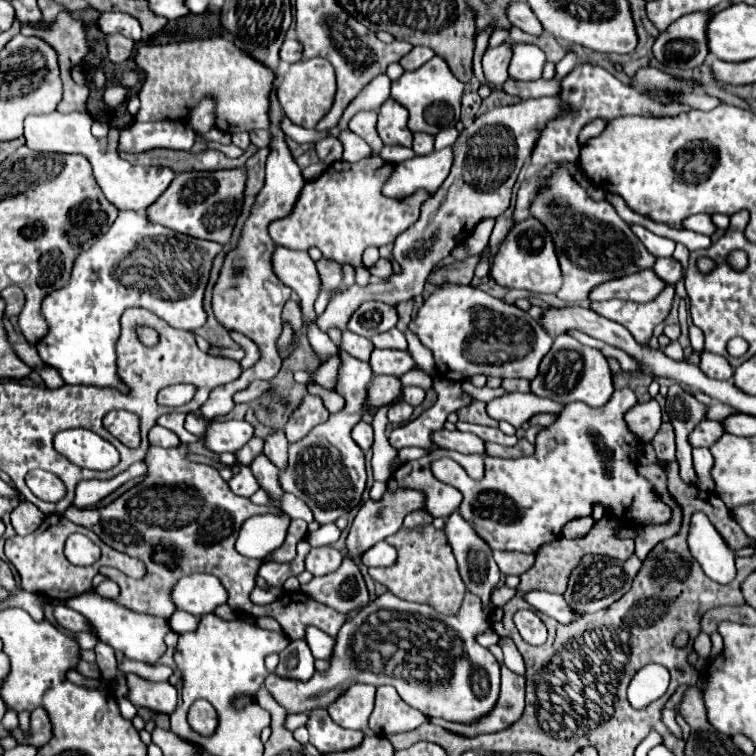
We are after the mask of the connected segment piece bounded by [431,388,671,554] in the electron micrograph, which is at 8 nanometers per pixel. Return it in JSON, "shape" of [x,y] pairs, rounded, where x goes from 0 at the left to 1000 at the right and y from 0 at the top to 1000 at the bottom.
{"shape":[[[835,513],[813,516],[806,534],[798,540],[782,540],[771,532],[747,534],[737,548],[734,558],[718,566],[708,582],[708,598],[702,603],[692,603],[684,608],[668,608],[655,603],[642,603],[642,632],[623,635],[615,622],[599,611],[597,606],[581,606],[570,614],[570,622],[583,638],[594,638],[610,648],[612,664],[607,677],[612,685],[631,701],[631,706],[644,714],[652,728],[679,728],[708,733],[716,720],[737,714],[750,690],[784,680],[784,669],[795,667],[800,680],[819,688],[819,693],[832,696],[866,696],[888,688],[888,672],[866,653],[864,640],[843,624],[845,616],[845,595],[848,582],[832,569],[827,558],[827,545],[843,534],[843,524]]]}

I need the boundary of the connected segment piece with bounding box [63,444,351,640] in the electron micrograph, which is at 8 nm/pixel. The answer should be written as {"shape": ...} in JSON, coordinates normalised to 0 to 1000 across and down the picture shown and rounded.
{"shape":[[[247,587],[224,594],[198,590],[190,610],[194,615],[192,635],[168,648],[152,664],[128,672],[91,669],[83,677],[89,688],[123,701],[142,722],[192,743],[194,759],[189,765],[157,765],[160,788],[152,794],[155,799],[179,810],[224,817],[231,802],[226,794],[218,794],[218,783],[226,780],[231,767],[247,759],[271,757],[290,765],[302,783],[300,799],[308,807],[316,807],[316,812],[329,810],[337,817],[364,817],[385,847],[403,844],[403,828],[409,825],[425,831],[440,844],[446,841],[454,823],[464,815],[448,812],[440,804],[422,799],[419,794],[411,794],[401,786],[385,786],[385,798],[373,804],[369,804],[369,794],[353,802],[337,802],[329,794],[329,786],[337,778],[340,754],[348,743],[385,743],[390,738],[390,720],[406,706],[403,688],[385,688],[377,720],[351,741],[324,738],[311,730],[316,698],[327,685],[353,677],[356,669],[337,669],[329,659],[311,656],[300,638],[290,630],[287,619],[247,606]]]}

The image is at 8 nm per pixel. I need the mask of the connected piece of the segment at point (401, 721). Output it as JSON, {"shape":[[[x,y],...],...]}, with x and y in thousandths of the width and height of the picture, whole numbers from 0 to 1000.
{"shape":[[[501,907],[499,910],[496,939],[493,939],[491,952],[488,952],[488,960],[499,971],[515,972],[541,968],[541,966],[557,960],[560,955],[565,955],[565,950],[554,939],[536,931],[525,921],[522,910],[517,910],[517,907]]]}

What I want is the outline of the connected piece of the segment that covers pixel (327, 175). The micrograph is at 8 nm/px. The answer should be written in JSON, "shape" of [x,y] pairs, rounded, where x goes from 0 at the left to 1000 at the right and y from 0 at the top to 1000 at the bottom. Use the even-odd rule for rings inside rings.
{"shape":[[[472,148],[462,167],[491,193],[491,206],[475,214],[448,212],[438,217],[419,238],[406,241],[388,280],[374,291],[364,291],[356,299],[356,310],[369,325],[388,331],[409,331],[411,325],[419,325],[430,341],[475,354],[480,352],[480,333],[488,325],[504,328],[509,323],[520,323],[522,315],[538,304],[538,299],[549,296],[557,280],[557,270],[567,262],[567,254],[554,251],[538,265],[509,262],[504,249],[512,241],[512,233],[517,233],[522,217],[501,206],[507,188],[499,177],[499,148]]]}

